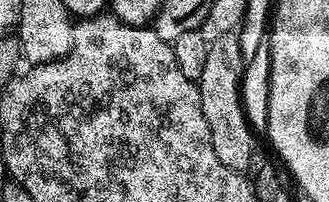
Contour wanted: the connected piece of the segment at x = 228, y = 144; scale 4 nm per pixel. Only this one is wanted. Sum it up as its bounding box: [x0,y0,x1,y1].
[198,31,257,172]

